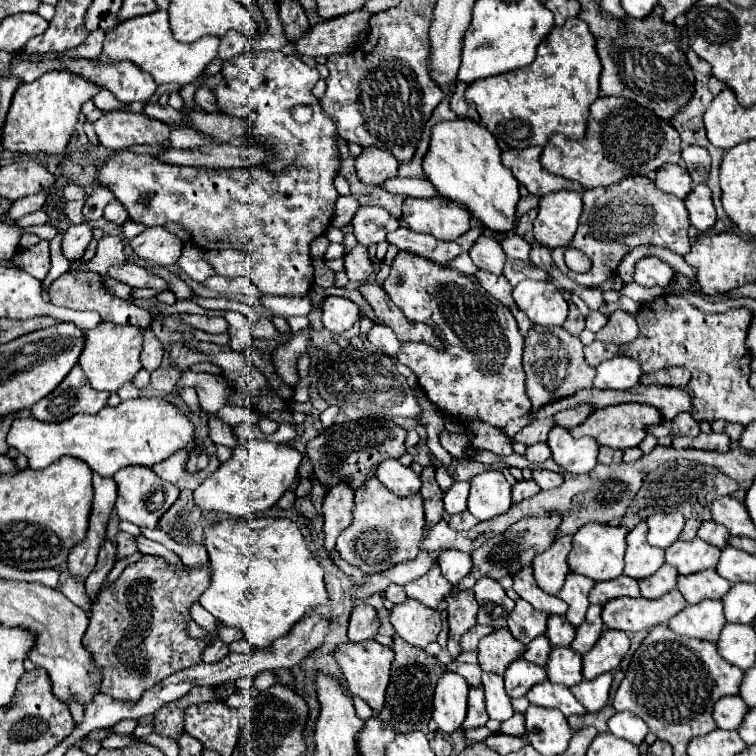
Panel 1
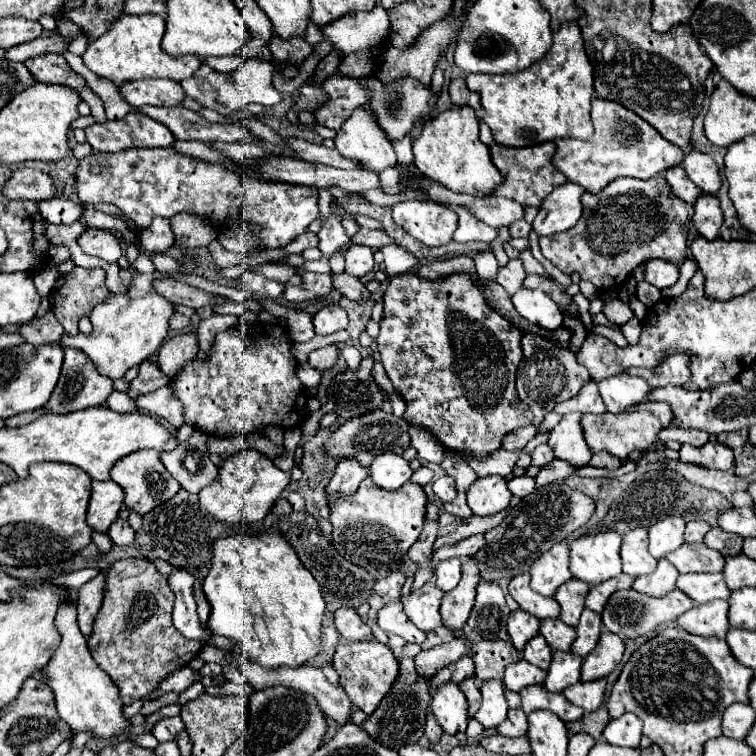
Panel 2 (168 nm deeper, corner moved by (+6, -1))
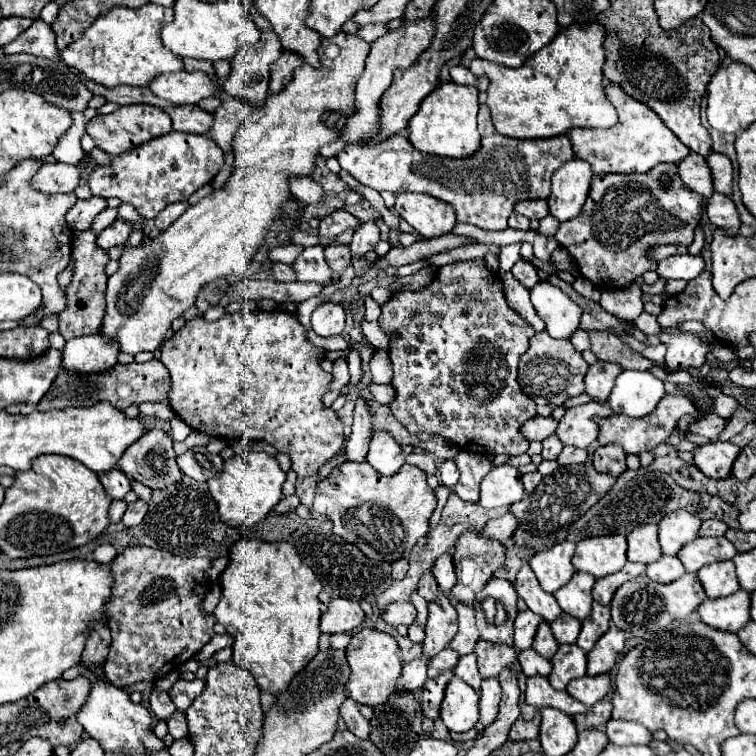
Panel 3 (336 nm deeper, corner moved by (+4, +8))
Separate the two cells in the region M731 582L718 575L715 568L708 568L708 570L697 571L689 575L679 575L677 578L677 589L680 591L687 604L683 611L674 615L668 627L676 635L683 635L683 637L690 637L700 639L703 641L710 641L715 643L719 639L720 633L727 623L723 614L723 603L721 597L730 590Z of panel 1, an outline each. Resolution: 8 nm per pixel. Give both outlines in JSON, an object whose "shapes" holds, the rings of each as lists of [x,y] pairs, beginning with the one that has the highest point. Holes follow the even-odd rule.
{"shapes":[[[[715,568],[697,571],[689,575],[679,575],[677,589],[687,604],[701,603],[702,600],[721,600],[721,597],[730,590],[731,582],[718,575]]],[[[706,599],[701,603],[686,604],[683,611],[670,619],[668,627],[676,635],[715,643],[725,623],[721,600]]]]}

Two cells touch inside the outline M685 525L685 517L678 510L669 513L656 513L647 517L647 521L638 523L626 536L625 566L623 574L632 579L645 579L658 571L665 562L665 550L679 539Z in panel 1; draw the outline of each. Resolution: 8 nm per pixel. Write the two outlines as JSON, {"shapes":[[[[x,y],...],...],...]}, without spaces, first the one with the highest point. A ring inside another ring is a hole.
{"shapes":[[[[678,510],[656,513],[647,517],[647,541],[653,547],[666,550],[679,539],[685,525],[685,517]]],[[[646,522],[638,523],[626,536],[625,566],[623,574],[632,579],[645,579],[658,571],[665,562],[665,550],[653,547],[647,541]]]]}

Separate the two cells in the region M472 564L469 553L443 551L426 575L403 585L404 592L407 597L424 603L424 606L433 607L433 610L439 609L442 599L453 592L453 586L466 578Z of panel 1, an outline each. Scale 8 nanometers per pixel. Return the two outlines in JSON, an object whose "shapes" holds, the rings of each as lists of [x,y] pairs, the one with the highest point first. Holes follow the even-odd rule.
{"shapes":[[[[447,550],[439,554],[437,563],[440,564],[441,574],[453,586],[466,578],[472,569],[471,554],[457,550]]],[[[435,563],[426,575],[404,584],[403,589],[407,597],[416,599],[417,602],[424,603],[424,606],[433,607],[433,610],[436,610],[439,609],[442,599],[453,592],[453,585],[442,576],[440,564]]]]}

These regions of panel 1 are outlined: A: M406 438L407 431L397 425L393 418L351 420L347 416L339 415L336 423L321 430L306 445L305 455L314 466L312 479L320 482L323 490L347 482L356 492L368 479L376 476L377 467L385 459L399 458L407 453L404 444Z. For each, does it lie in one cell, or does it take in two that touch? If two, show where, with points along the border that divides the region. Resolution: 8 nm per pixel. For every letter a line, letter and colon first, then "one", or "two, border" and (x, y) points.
A: one

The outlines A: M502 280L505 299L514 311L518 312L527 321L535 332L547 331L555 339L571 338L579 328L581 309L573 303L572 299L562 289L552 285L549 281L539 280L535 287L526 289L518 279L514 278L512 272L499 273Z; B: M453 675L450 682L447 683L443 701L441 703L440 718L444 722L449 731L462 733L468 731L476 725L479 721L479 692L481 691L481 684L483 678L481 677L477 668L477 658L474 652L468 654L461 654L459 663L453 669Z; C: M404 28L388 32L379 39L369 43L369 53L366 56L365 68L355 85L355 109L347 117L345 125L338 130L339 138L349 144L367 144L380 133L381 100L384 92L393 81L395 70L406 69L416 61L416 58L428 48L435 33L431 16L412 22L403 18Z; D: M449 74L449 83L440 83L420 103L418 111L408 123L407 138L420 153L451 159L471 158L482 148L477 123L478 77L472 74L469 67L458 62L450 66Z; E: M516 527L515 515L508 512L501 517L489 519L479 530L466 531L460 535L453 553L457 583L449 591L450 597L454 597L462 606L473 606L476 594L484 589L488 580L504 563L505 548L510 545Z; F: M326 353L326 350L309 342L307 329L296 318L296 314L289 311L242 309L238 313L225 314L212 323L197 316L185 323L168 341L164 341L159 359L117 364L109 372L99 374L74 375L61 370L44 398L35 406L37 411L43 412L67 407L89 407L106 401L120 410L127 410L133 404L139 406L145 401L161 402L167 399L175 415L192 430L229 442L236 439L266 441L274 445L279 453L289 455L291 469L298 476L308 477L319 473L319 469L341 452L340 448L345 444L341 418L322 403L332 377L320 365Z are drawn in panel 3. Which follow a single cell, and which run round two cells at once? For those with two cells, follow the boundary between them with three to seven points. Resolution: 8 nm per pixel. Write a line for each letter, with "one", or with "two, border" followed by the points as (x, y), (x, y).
A: two, border (529, 289), (529, 300), (535, 312), (543, 321), (545, 329)
B: two, border (455, 675), (459, 676), (478, 694)
C: one
D: two, border (451, 79), (457, 84), (475, 87)
E: two, border (479, 529), (479, 534), (483, 538), (496, 540), (505, 546)
F: two, border (160, 358), (159, 360), (167, 369), (169, 375), (167, 398)

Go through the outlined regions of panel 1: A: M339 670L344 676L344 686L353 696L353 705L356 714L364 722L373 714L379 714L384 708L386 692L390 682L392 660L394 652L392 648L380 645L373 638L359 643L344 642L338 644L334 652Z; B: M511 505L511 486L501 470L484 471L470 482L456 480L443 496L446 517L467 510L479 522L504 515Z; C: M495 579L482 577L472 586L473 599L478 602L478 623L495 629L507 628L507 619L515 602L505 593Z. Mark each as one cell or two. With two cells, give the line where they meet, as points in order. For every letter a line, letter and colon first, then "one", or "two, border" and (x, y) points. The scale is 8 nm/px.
A: two, border (353, 697), (358, 696), (361, 698), (375, 713)
B: two, border (470, 482), (466, 500), (467, 509)
C: one

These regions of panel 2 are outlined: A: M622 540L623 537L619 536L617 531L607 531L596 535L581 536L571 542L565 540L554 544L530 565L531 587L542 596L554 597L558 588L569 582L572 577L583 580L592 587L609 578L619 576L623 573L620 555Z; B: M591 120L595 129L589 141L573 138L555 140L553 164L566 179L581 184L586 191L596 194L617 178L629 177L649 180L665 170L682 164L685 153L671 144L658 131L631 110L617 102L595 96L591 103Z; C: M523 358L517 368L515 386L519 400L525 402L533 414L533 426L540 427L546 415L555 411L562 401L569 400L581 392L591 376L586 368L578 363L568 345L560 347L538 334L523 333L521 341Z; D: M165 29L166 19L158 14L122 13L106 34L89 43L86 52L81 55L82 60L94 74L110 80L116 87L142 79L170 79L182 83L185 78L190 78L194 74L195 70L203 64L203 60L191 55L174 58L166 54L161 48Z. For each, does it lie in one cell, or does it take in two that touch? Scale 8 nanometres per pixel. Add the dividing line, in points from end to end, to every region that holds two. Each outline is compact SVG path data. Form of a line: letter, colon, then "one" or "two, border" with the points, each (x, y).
A: two, border (570, 542), (568, 569), (573, 576)
B: one
C: one
D: one

